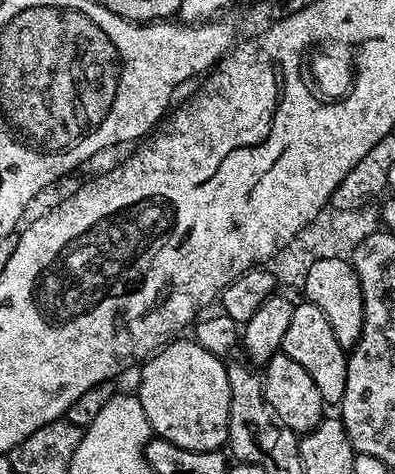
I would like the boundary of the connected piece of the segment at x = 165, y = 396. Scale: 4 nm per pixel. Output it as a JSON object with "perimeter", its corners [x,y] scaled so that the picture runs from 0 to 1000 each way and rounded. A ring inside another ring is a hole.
{"perimeter":[[[443,713],[357,770],[359,804],[344,833],[392,922],[466,941],[466,949],[554,949],[582,924],[582,816],[565,753],[516,738],[489,713]]]}

